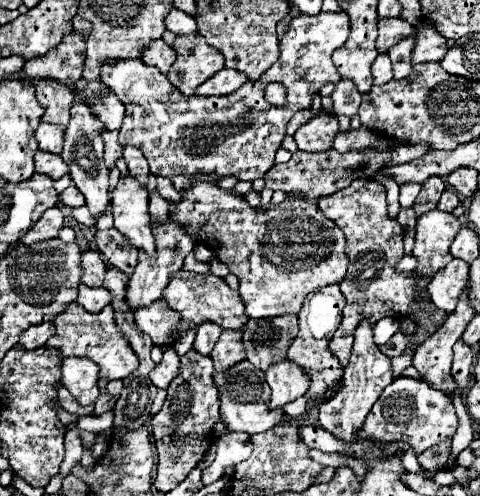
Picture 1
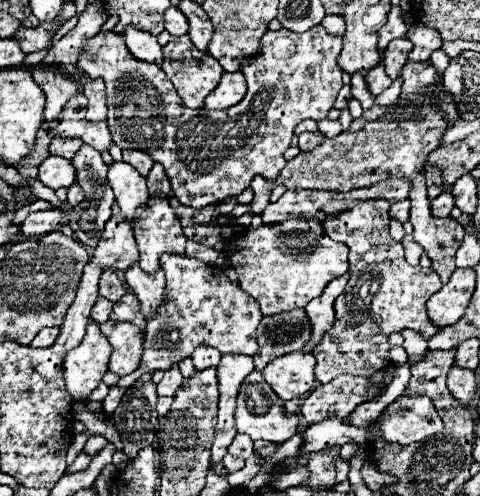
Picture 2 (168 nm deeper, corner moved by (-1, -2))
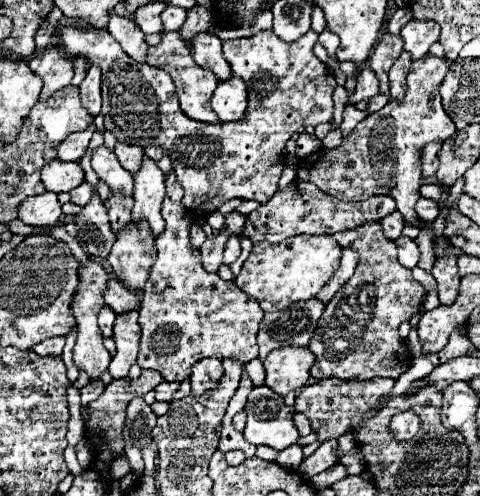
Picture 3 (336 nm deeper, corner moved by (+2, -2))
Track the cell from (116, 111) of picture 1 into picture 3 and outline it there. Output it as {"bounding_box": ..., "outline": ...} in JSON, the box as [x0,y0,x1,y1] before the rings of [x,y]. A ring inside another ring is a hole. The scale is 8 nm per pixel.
{"bounding_box":[80,64,102,116],"outline":[[[92,64],[88,68],[88,74],[84,78],[84,82],[80,84],[80,98],[82,98],[82,106],[96,116],[100,112],[100,104],[102,104],[102,96],[100,96],[100,68],[96,64]]]}

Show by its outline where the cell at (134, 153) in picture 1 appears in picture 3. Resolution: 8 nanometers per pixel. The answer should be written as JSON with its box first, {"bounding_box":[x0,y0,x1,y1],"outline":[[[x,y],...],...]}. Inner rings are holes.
{"bounding_box":[114,142,144,174],"outline":[[[118,142],[116,148],[114,148],[114,152],[116,152],[122,168],[128,170],[130,174],[134,174],[140,168],[140,162],[142,162],[142,156],[144,156],[144,150],[140,146]]]}

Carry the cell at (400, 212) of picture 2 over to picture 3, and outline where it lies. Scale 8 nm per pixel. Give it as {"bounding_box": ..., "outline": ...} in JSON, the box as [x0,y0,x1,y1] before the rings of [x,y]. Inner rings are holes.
{"bounding_box":[380,212,404,240],"outline":[[[394,212],[388,218],[384,218],[384,222],[380,222],[380,224],[382,224],[384,236],[388,240],[398,240],[400,234],[402,234],[402,228],[404,228],[404,218],[402,218],[400,212]]]}

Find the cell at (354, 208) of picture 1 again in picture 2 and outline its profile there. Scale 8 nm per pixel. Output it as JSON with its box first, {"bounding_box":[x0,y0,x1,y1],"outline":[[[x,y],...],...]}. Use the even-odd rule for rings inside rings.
{"bounding_box":[313,200,443,384],"outline":[[[363,200],[357,202],[351,210],[345,210],[341,214],[335,214],[323,222],[325,232],[345,242],[349,248],[349,282],[343,290],[343,294],[335,300],[335,326],[329,330],[319,346],[315,346],[313,356],[317,358],[315,376],[321,384],[331,382],[339,374],[353,374],[353,376],[371,376],[379,366],[389,366],[387,350],[391,348],[387,342],[387,336],[393,332],[401,332],[403,328],[413,328],[423,338],[435,336],[441,328],[429,318],[425,310],[425,302],[431,294],[435,294],[443,282],[435,274],[433,268],[413,268],[405,262],[403,256],[403,244],[393,240],[389,234],[389,206],[391,202],[385,200]]]}

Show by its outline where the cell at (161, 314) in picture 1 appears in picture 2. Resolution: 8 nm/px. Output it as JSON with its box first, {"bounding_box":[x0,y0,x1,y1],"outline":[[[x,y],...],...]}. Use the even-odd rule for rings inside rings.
{"bounding_box":[125,264,165,320],"outline":[[[135,264],[131,270],[125,272],[125,282],[139,298],[139,302],[141,302],[139,312],[143,314],[143,318],[151,320],[157,314],[159,306],[163,304],[165,274],[159,270],[159,274],[149,276],[149,274],[143,274],[143,270],[139,270],[139,266]]]}

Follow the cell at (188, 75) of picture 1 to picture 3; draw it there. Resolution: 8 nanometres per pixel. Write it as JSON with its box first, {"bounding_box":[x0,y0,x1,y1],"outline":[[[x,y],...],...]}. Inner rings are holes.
{"bounding_box":[144,32,220,124],"outline":[[[164,32],[160,44],[152,46],[148,50],[144,62],[154,68],[162,68],[172,76],[174,86],[176,86],[176,96],[180,100],[180,108],[188,118],[198,120],[198,122],[208,122],[208,124],[220,124],[220,118],[214,114],[214,110],[210,106],[210,98],[218,86],[216,76],[210,70],[200,70],[200,66],[196,66],[196,62],[192,62],[192,54],[190,54],[188,46],[180,40],[178,32]]]}

